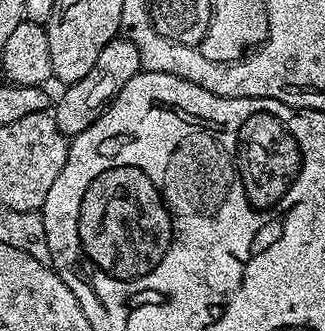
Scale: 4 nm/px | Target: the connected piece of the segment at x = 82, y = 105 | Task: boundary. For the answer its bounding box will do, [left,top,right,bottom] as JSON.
[53,37,140,137]

